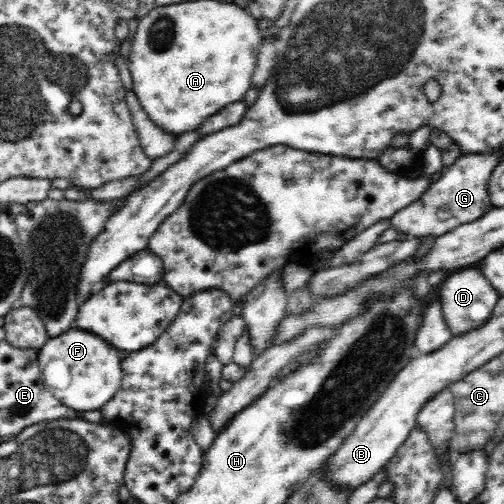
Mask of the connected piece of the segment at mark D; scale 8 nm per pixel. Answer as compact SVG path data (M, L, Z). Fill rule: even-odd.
M468 267L462 270L450 272L440 286L439 305L442 318L448 330L454 335L461 335L469 330L482 326L487 318L490 318L491 310L500 298L497 290L487 281L487 278L477 267Z

